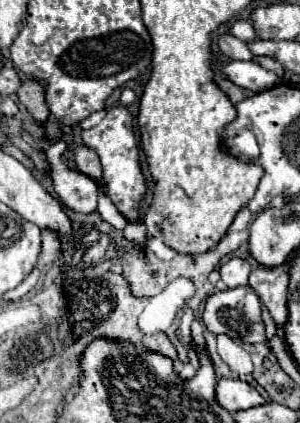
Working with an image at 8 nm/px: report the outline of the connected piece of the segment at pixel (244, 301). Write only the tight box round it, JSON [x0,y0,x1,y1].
[203,285,265,343]

